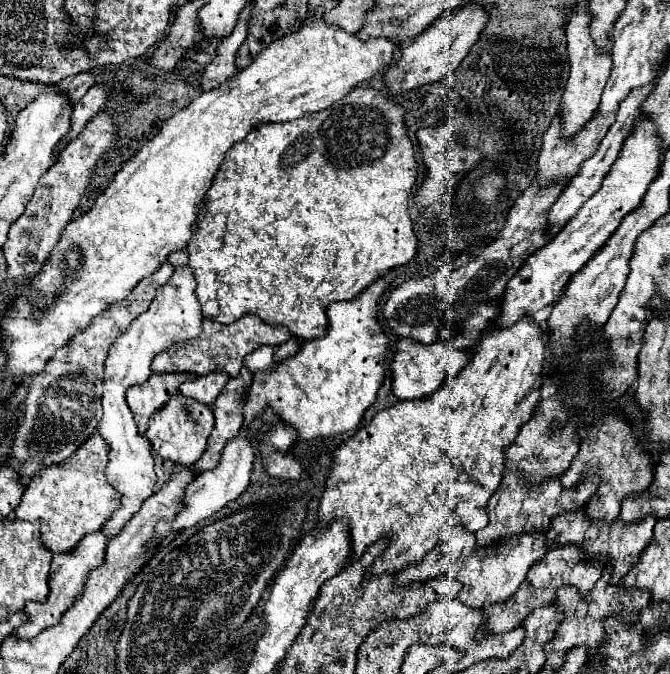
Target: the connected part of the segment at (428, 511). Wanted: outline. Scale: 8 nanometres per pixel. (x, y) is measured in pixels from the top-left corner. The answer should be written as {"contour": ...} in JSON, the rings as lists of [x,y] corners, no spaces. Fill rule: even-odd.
{"contour":[[[496,302],[478,304],[476,316],[472,316],[472,320],[468,320],[460,332],[462,342],[456,340],[452,330],[442,328],[440,338],[448,340],[454,348],[468,348],[472,352],[470,362],[456,376],[444,380],[444,384],[428,398],[402,400],[386,410],[380,410],[368,426],[360,428],[356,436],[348,438],[332,454],[330,474],[326,476],[326,488],[318,506],[316,528],[328,528],[340,518],[350,520],[352,544],[348,562],[356,560],[370,544],[386,536],[388,546],[364,572],[364,580],[368,580],[368,576],[396,574],[410,564],[420,564],[420,560],[438,542],[448,540],[458,532],[456,526],[464,526],[464,530],[474,532],[474,538],[476,530],[486,526],[486,504],[502,480],[502,448],[512,444],[520,424],[532,416],[540,400],[546,348],[542,328],[534,320],[520,320],[520,324],[514,324],[514,328],[494,330],[490,336],[476,342],[480,330],[486,330],[494,318]]]}

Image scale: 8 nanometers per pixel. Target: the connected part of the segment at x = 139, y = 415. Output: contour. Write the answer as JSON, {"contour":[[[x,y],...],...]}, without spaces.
{"contour":[[[192,372],[184,374],[152,374],[144,384],[136,384],[128,388],[126,400],[136,418],[138,432],[144,434],[148,428],[148,418],[152,412],[164,406],[164,402],[178,392],[178,386],[186,380],[198,378]]]}

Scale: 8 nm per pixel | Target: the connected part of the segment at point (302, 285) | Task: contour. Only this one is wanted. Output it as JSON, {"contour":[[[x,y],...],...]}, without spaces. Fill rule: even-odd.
{"contour":[[[370,86],[354,88],[348,96],[338,100],[326,110],[316,114],[306,114],[298,120],[278,122],[278,124],[258,124],[248,132],[248,136],[236,144],[224,158],[210,190],[208,190],[208,212],[204,220],[200,220],[200,228],[196,228],[196,240],[188,246],[188,266],[194,270],[194,278],[198,282],[196,296],[202,304],[202,314],[216,322],[234,322],[242,314],[256,314],[268,324],[284,324],[290,332],[302,340],[318,338],[324,334],[326,328],[326,306],[336,300],[350,300],[360,294],[366,284],[372,284],[380,274],[386,274],[392,268],[408,264],[418,246],[418,238],[414,234],[414,224],[410,218],[410,198],[412,188],[418,178],[418,164],[414,158],[412,142],[406,130],[406,110],[384,96],[380,90]]]}

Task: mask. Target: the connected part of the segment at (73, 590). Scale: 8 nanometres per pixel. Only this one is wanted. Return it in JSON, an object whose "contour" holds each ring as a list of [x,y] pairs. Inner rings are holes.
{"contour":[[[100,528],[100,530],[84,536],[84,540],[76,548],[72,548],[70,552],[54,554],[52,568],[50,568],[50,578],[48,578],[50,594],[48,594],[46,602],[30,602],[30,604],[26,604],[24,610],[28,612],[30,620],[26,624],[22,624],[18,630],[14,630],[14,634],[20,636],[20,638],[32,638],[38,632],[42,632],[44,628],[58,624],[60,618],[62,618],[62,614],[70,608],[70,604],[74,604],[76,598],[84,592],[90,574],[104,562],[102,554],[104,554],[104,550],[106,550],[106,546],[108,546],[110,540],[112,540],[112,536],[106,536],[104,528]]]}

